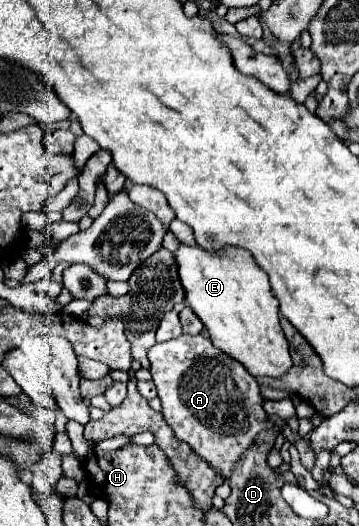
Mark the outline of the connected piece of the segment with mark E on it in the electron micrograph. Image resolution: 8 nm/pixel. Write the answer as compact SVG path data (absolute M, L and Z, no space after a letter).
M180 244L176 262L186 290L186 302L208 328L216 348L244 364L254 378L280 378L292 368L290 346L280 326L278 298L270 288L268 274L254 264L248 252L238 248L204 252L198 246Z

